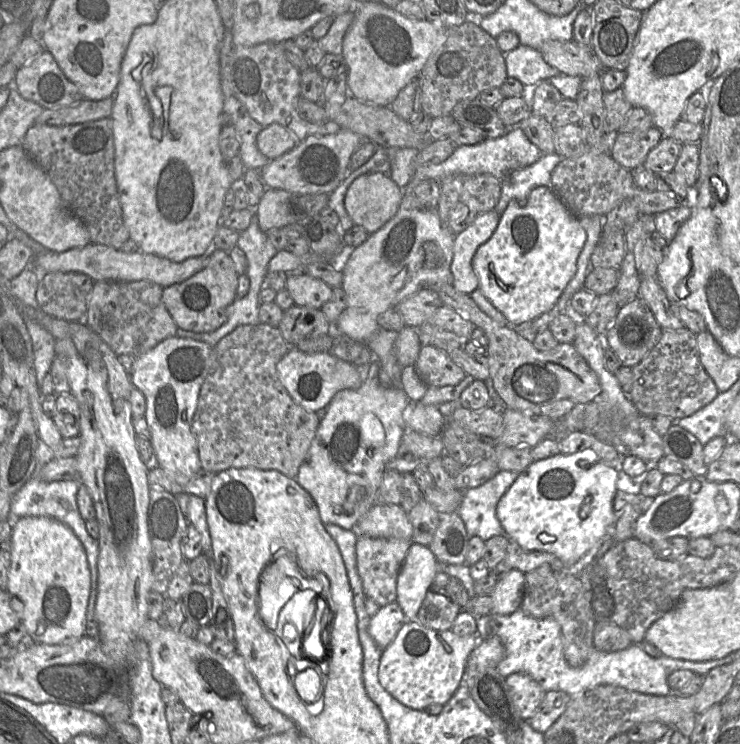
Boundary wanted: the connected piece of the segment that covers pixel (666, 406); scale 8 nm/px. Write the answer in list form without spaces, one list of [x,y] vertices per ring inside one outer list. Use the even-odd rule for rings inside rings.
[[[686,327],[677,330],[663,330],[660,340],[649,354],[636,366],[632,367],[632,386],[628,396],[642,415],[665,415],[672,420],[694,414],[716,398],[719,391],[711,377],[701,364],[696,335]]]

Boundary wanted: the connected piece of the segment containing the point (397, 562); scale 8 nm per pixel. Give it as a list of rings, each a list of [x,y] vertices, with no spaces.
[[[358,537],[356,543],[356,560],[363,591],[366,598],[372,599],[380,607],[396,601],[397,577],[410,543],[411,541],[395,538]]]

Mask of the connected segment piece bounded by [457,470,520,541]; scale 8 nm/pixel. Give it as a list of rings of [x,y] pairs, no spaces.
[[[500,470],[484,484],[462,491],[463,499],[457,512],[469,537],[478,536],[487,541],[494,536],[505,535],[496,516],[496,506],[519,474]]]

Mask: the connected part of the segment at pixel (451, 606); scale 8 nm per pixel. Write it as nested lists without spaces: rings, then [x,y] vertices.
[[[428,590],[417,613],[416,620],[423,626],[436,631],[450,630],[461,610],[456,602]]]

